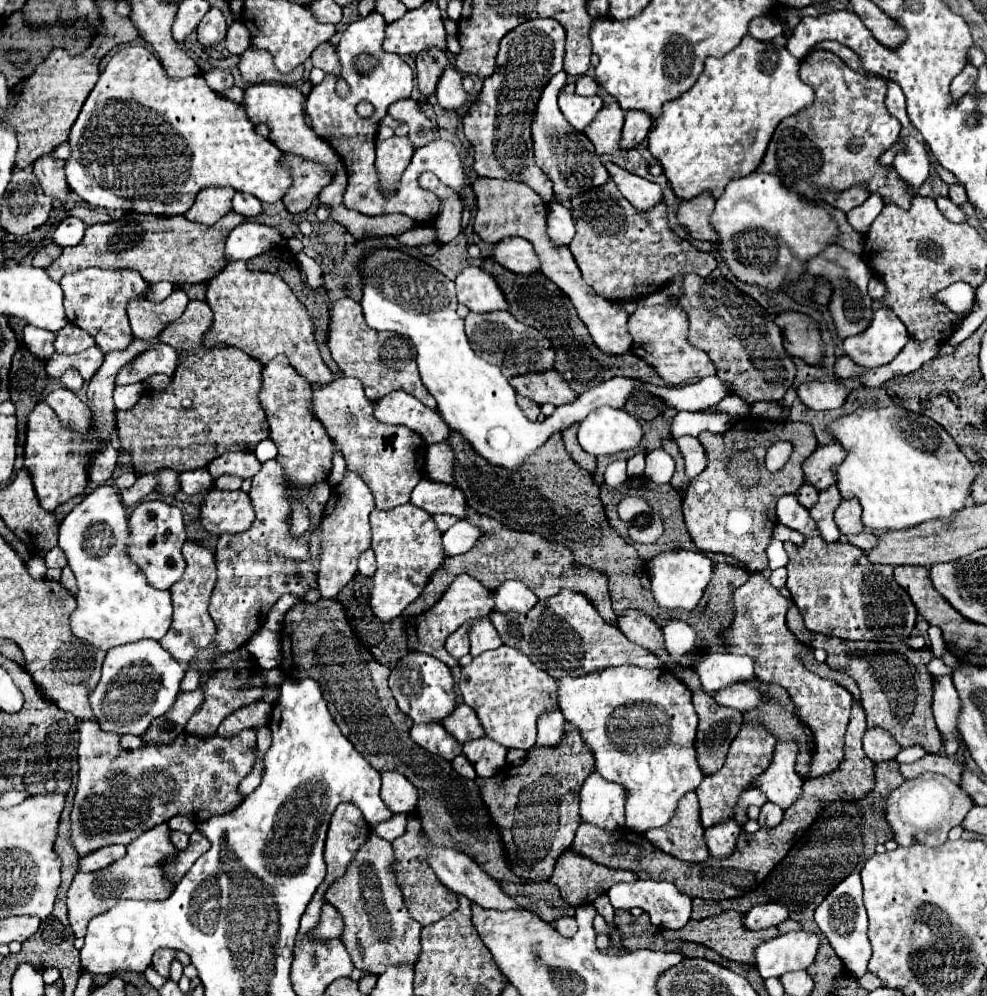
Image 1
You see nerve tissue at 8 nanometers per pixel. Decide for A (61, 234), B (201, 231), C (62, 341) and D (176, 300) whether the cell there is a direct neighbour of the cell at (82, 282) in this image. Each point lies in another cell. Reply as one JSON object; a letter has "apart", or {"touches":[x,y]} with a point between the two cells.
{"A":"apart","B":{"touches":[107,268]},"C":{"touches":[84,330]},"D":{"touches":[126,313]}}

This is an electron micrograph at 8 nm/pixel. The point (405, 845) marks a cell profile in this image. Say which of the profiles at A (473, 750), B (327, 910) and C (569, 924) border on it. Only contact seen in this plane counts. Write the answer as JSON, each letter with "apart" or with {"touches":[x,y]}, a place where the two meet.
{"A":"apart","B":"apart","C":"apart"}

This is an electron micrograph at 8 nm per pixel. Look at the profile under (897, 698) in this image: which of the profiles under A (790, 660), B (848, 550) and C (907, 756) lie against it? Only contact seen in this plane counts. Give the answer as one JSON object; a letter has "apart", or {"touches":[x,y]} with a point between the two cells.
{"A":{"touches":[790,629]},"B":{"touches":[839,636]},"C":{"touches":[917,745]}}

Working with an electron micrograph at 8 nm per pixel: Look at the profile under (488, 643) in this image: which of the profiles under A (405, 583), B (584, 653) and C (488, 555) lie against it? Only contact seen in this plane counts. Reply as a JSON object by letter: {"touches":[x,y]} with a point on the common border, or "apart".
{"A":"apart","B":{"touches":[495,629]},"C":"apart"}

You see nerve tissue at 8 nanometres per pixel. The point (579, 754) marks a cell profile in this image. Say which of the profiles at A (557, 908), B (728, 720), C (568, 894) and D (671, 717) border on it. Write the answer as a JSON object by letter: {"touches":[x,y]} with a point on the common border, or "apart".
{"A":{"touches":[536,881]},"B":"apart","C":{"touches":[555,863]},"D":{"touches":[583,742]}}

